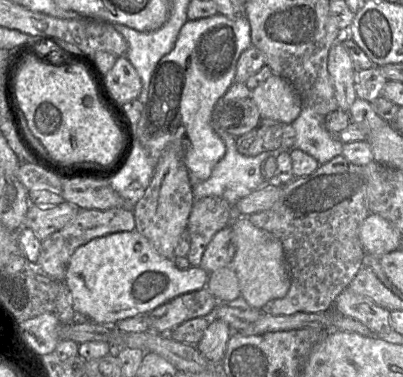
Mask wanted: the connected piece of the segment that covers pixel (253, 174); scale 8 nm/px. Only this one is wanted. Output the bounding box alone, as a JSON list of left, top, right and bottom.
[193,130,276,207]

